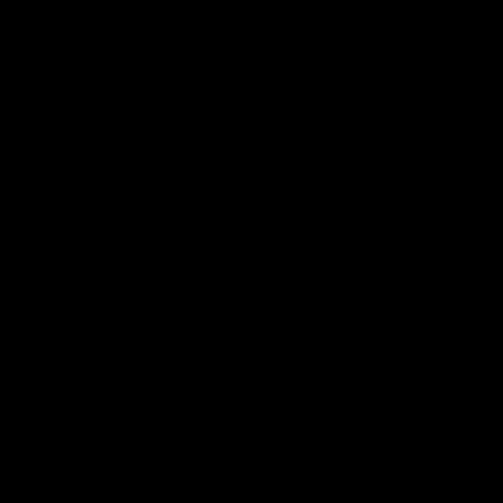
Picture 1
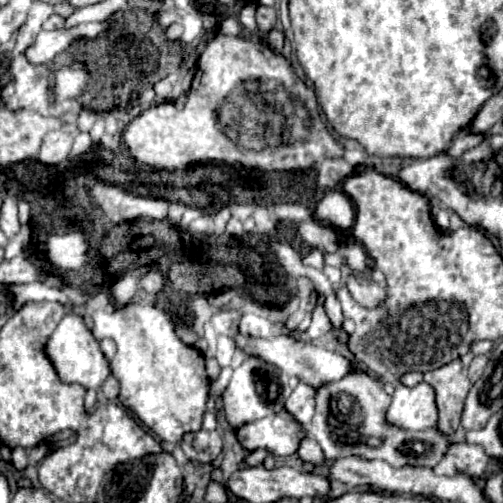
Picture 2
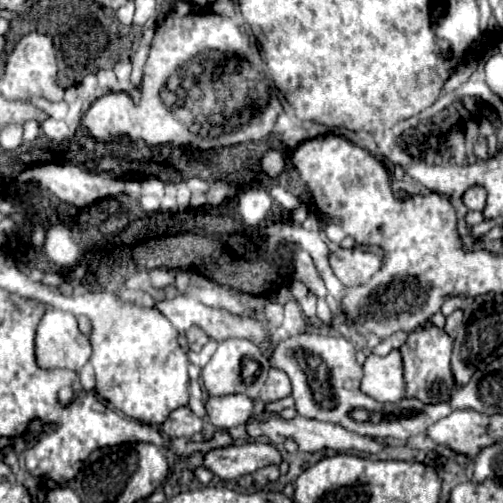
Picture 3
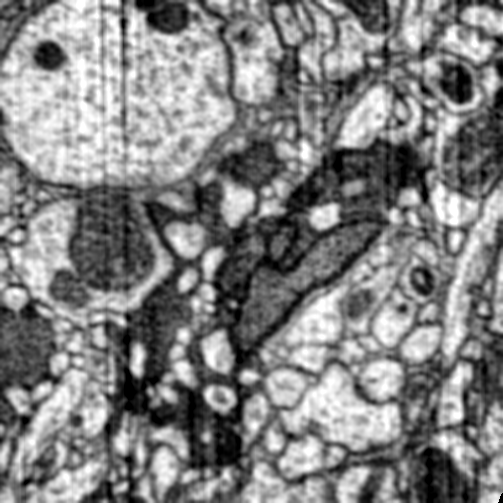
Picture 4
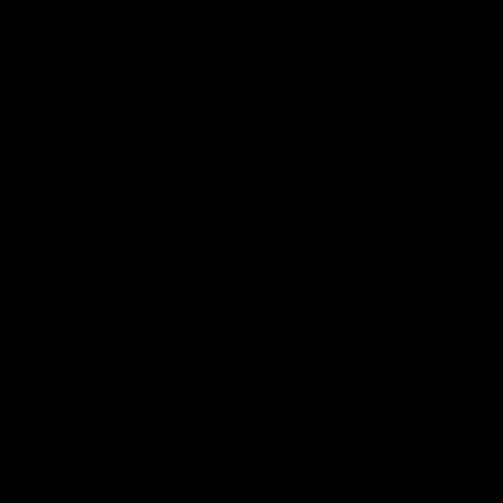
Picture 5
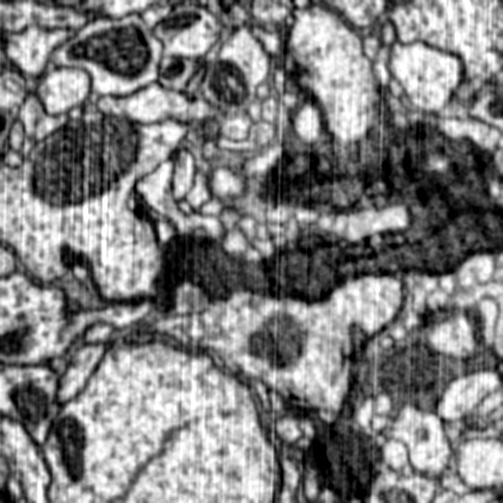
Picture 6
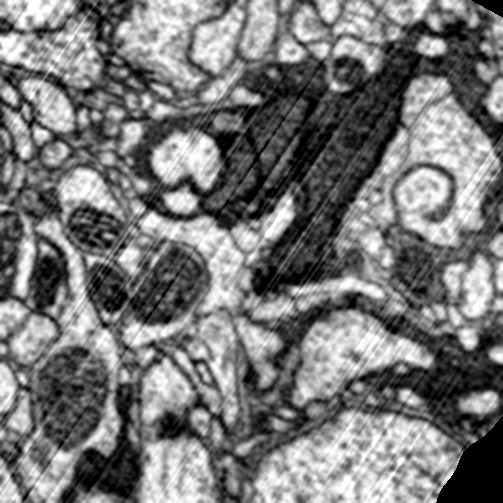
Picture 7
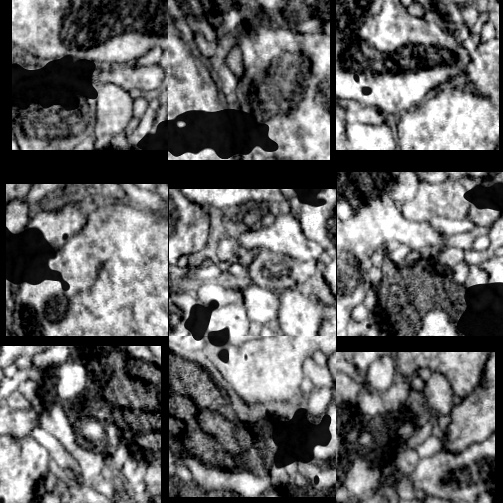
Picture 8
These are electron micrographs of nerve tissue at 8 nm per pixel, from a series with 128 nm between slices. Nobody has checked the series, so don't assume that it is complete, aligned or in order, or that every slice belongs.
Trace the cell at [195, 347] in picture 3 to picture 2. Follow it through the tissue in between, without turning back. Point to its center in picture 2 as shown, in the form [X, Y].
[225, 350]

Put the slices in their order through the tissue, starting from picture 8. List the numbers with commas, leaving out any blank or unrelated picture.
8, 4, 3, 2, 6, 7

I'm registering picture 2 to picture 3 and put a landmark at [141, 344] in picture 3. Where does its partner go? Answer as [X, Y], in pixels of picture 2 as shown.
[167, 360]

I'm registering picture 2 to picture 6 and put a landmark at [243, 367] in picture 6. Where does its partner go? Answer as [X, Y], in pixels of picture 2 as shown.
[301, 96]

